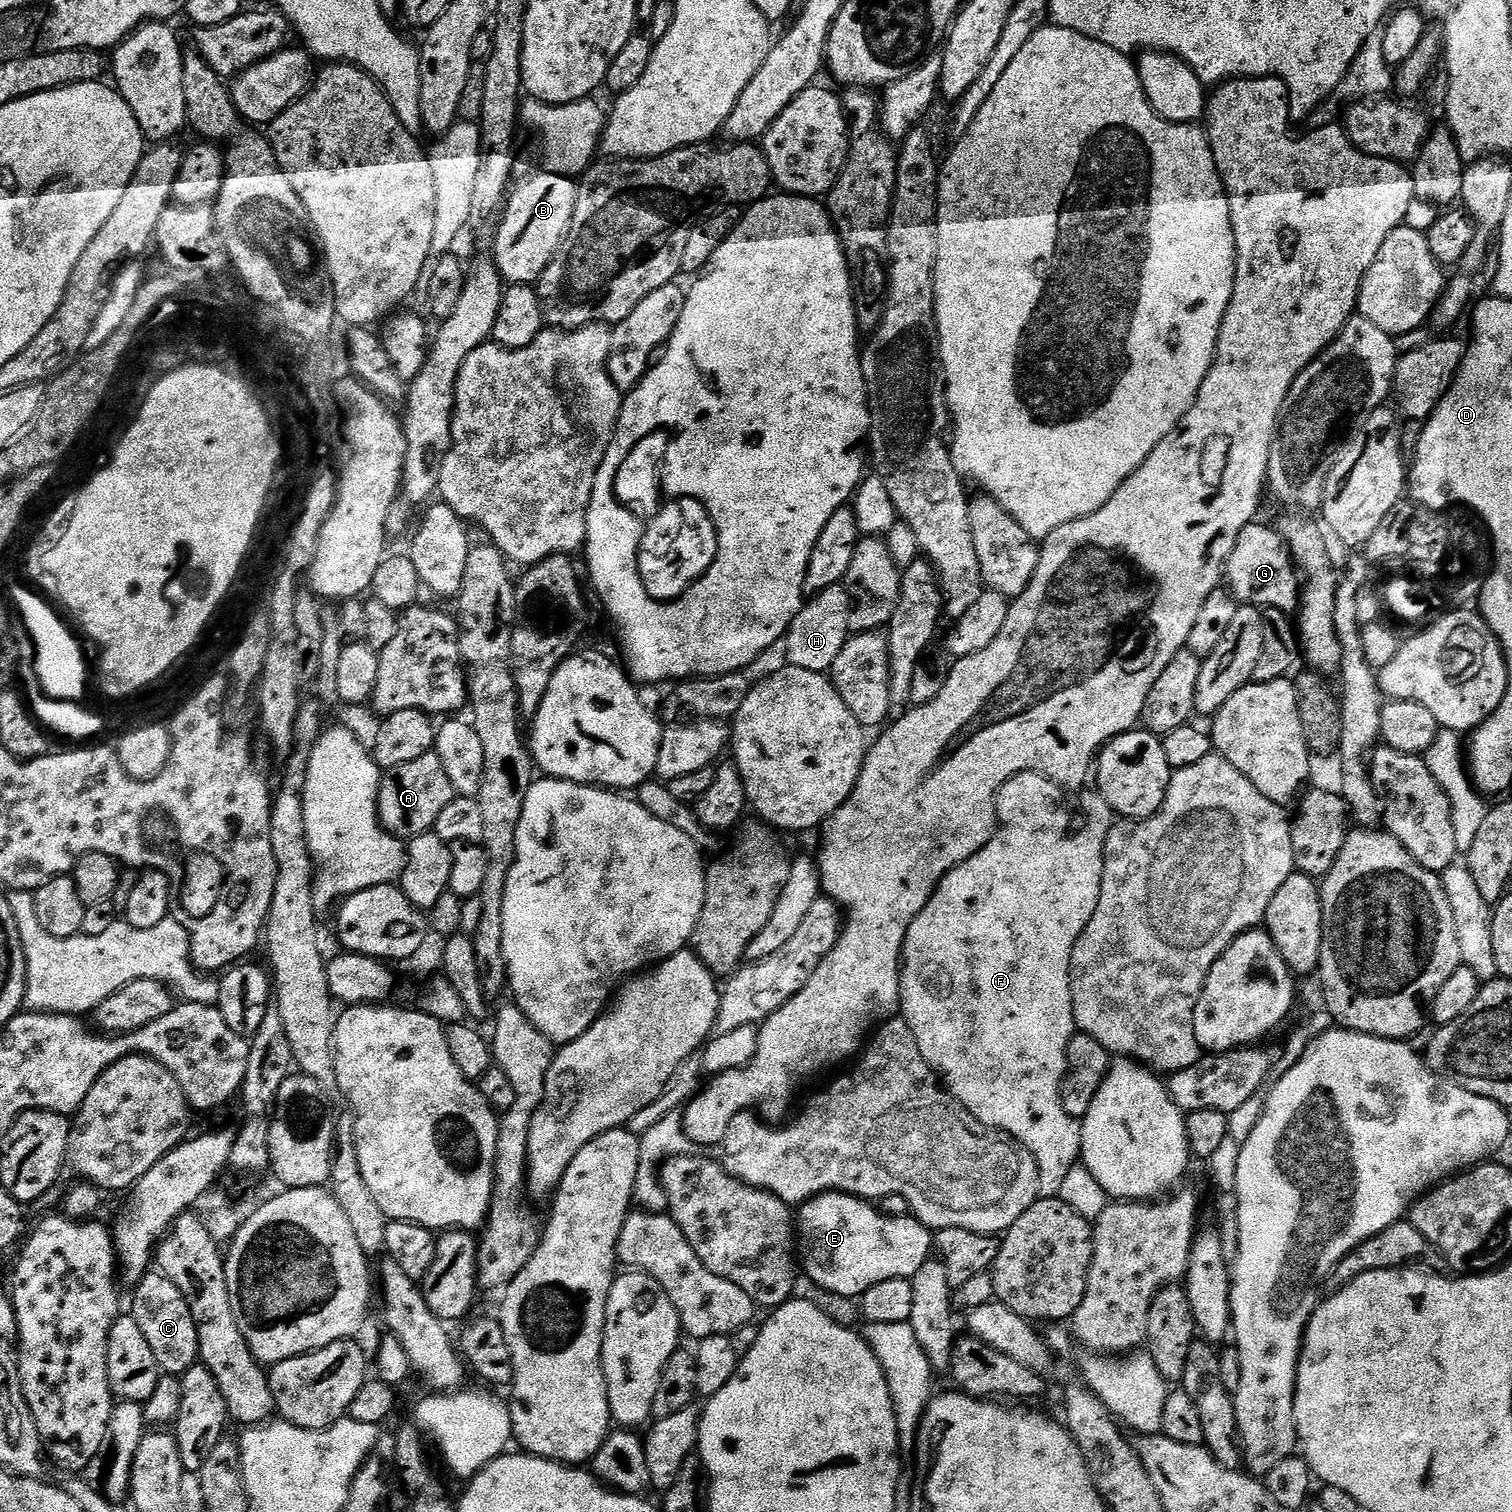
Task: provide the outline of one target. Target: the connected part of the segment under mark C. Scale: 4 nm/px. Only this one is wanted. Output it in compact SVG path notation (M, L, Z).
M149 1270L131 1292L130 1315L134 1322L138 1322L150 1350L154 1350L154 1359L158 1361L161 1373L183 1376L186 1370L193 1368L199 1361L200 1347L198 1326L194 1322L194 1314L190 1314L190 1305L182 1295L182 1290L178 1290L178 1286L174 1286L174 1282L170 1282L170 1278L163 1276L160 1271Z

